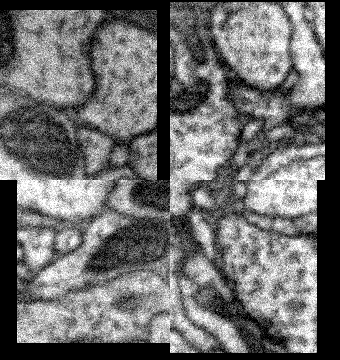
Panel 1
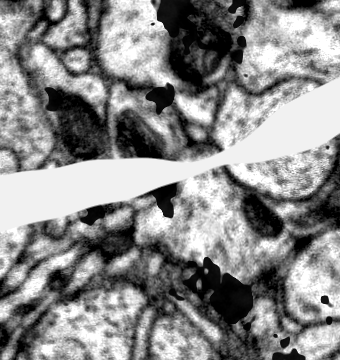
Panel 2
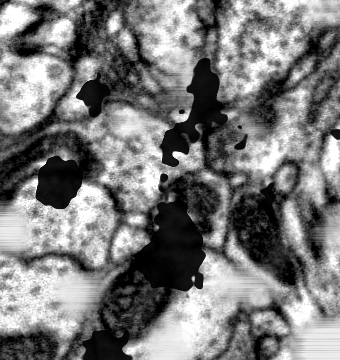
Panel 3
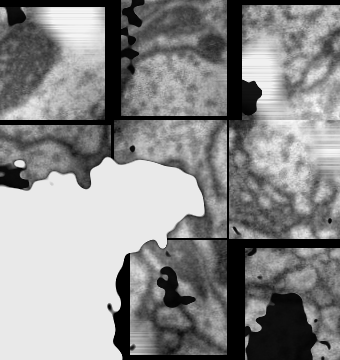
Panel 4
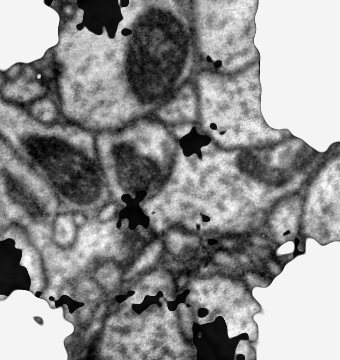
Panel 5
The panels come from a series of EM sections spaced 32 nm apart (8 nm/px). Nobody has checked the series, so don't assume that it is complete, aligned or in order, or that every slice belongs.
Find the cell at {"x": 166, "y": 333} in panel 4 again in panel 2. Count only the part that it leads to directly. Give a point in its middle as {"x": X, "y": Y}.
{"x": 55, "y": 9}

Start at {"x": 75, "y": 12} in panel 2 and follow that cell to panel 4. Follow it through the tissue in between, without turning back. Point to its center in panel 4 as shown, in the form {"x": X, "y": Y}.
{"x": 169, "y": 316}

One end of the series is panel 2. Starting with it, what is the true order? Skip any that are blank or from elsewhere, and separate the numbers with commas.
2, 1, 5, 3, 4

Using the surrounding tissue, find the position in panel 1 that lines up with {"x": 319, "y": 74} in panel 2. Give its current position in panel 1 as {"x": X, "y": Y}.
{"x": 89, "y": 27}

